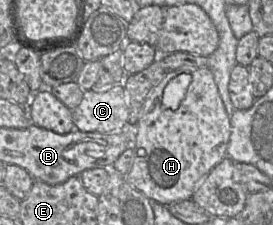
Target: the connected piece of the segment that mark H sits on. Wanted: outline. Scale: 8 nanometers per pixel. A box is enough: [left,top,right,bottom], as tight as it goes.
[126,67,230,205]

